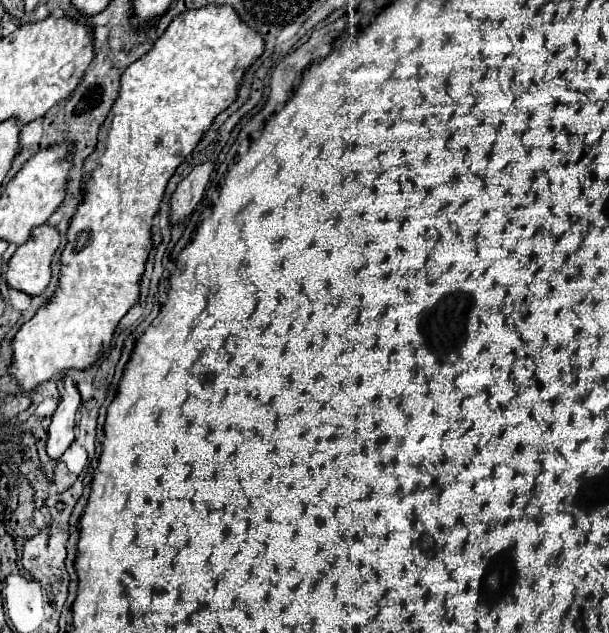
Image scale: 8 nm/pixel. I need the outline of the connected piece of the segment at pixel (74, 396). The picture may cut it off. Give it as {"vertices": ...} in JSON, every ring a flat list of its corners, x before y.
{"vertices":[[62,377,58,381,60,403,56,413,52,415,52,423,48,427,48,455,50,459,60,459,64,451,74,441,74,427,76,427,76,411,80,407,80,393,70,377]]}

